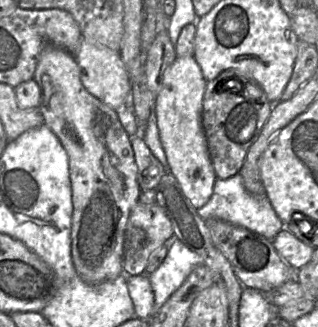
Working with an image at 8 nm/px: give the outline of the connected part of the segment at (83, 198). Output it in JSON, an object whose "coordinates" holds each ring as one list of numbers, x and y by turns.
{"coordinates":[[55,46,45,47,33,79,41,89,39,109,44,122,58,137,69,157,73,203,71,255,75,270,88,284,115,279,124,274,125,230,130,213,139,202,141,193,131,137,121,125,117,112,86,90,81,82,76,59,71,53]]}

